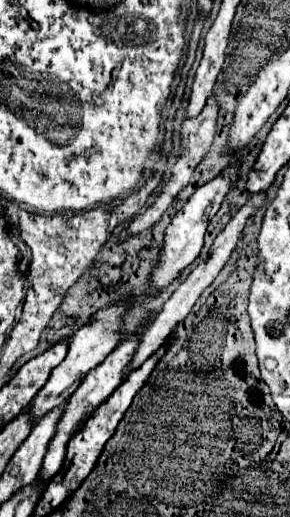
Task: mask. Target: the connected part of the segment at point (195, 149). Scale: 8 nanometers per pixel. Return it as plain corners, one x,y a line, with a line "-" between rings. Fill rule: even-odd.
210,95
208,101
206,101
206,105
204,105
204,109
200,111
200,115
190,117
188,121
184,121
184,125
182,125
182,129
180,129
180,133
182,133
182,151
180,151
180,159
178,159
178,163
172,167
170,183
164,185
162,193
160,193
158,199
152,203
152,207
148,207
144,213
140,213
140,215
136,215
136,217
132,219
130,227
128,227
126,231
120,233
120,239
126,239
126,237
136,235
136,233
142,233
142,231
146,231
148,227
152,227
156,221
160,221
162,213
172,205
172,201
176,199
176,195
178,195
178,193
180,193
180,191
192,181
192,175
194,175
196,167
202,163
204,155
210,151
212,141
214,141
214,137
216,137
216,133
218,133
218,111
220,111
220,105
218,105
216,97

